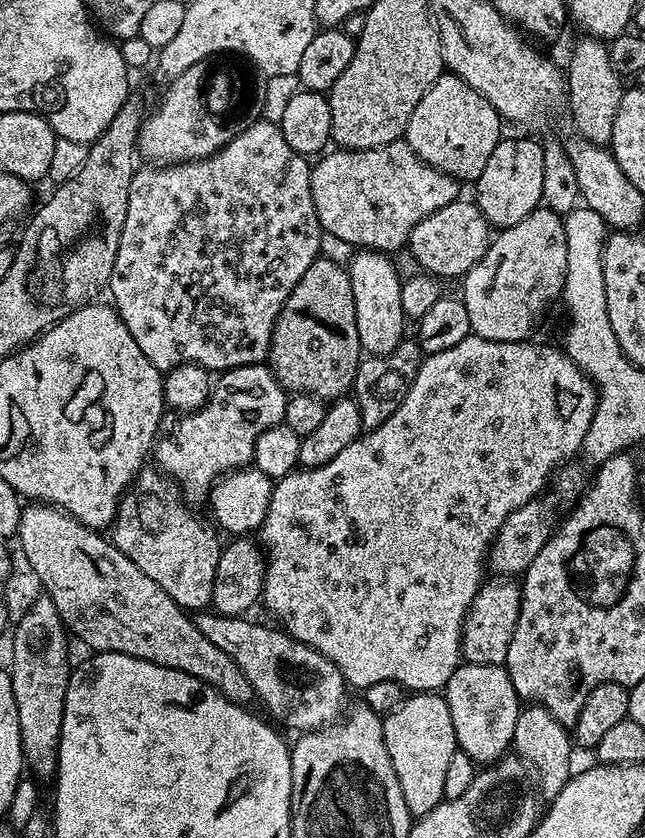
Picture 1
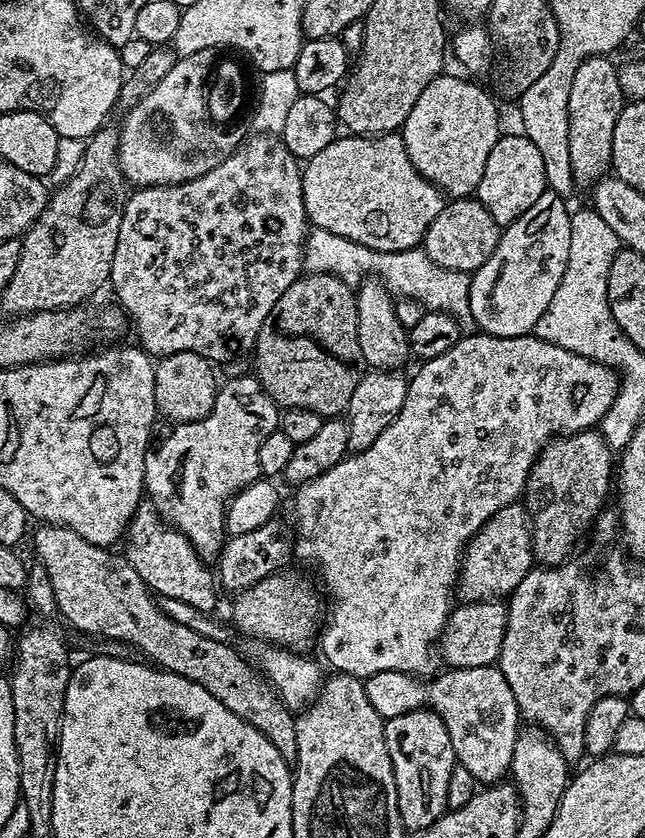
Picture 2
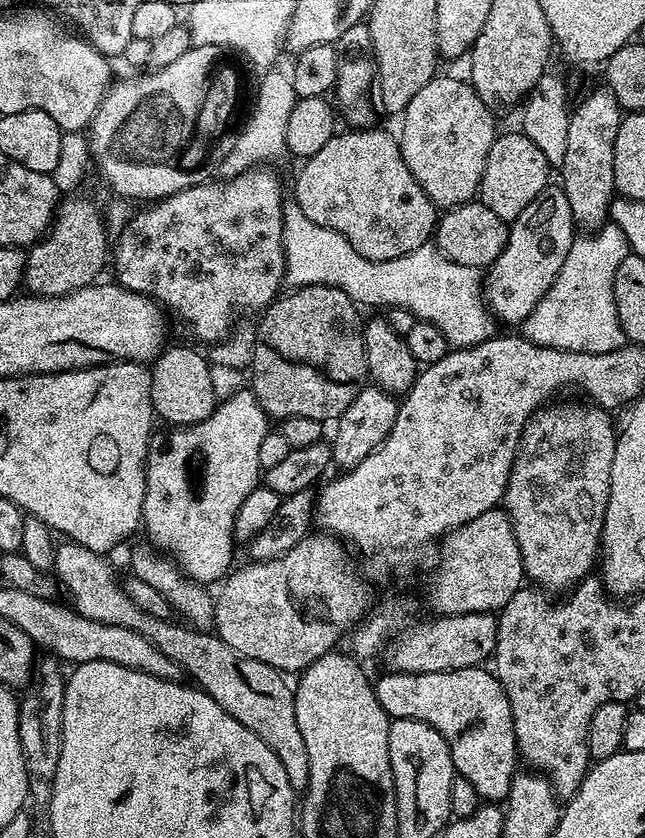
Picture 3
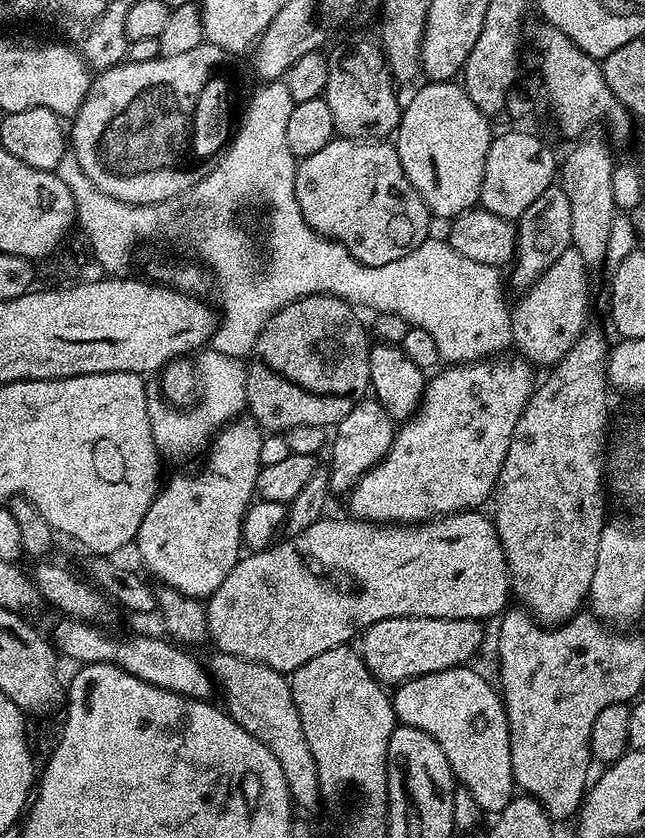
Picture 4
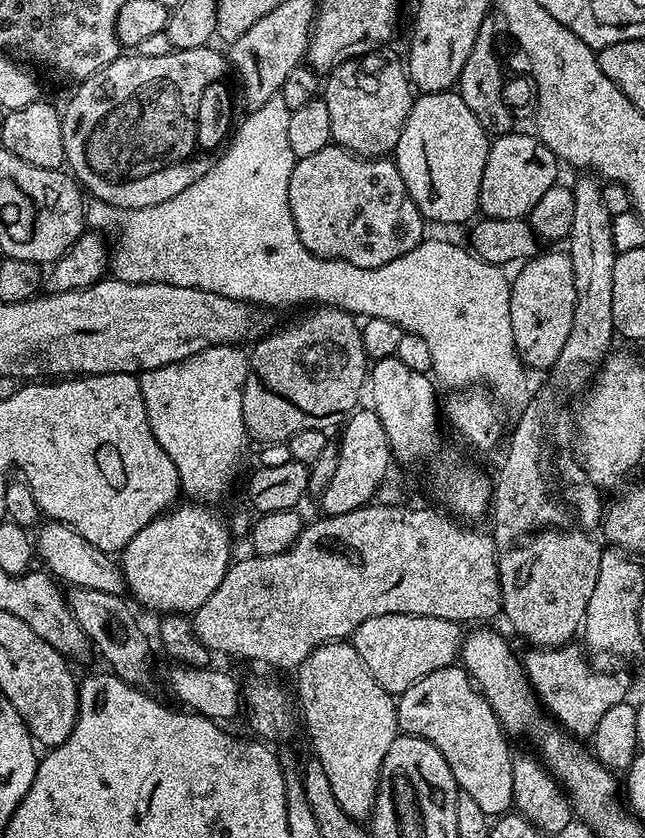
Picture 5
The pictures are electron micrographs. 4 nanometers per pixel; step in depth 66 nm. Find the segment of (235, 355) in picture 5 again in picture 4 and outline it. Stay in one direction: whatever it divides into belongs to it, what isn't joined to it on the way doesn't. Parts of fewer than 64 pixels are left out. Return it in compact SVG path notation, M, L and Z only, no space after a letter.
M204 350L195 357L196 374L199 377L198 399L189 407L176 407L159 395L152 394L148 398L148 413L150 414L150 430L154 434L154 442L161 453L172 456L192 456L195 452L203 453L211 439L225 424L237 419L245 411L248 399L248 369L245 361L231 356L228 352L208 352Z

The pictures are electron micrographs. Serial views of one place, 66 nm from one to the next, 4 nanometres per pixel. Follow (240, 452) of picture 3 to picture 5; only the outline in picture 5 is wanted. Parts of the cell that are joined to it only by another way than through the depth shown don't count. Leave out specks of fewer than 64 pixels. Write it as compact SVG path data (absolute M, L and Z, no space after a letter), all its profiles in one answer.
M181 503L157 520L150 521L145 528L138 530L138 534L134 534L134 538L130 538L130 542L122 549L124 583L130 589L130 596L132 592L131 599L144 608L153 608L156 614L197 612L202 602L206 602L206 598L210 598L210 594L218 590L222 578L228 573L234 560L231 540L233 537L230 535L226 520L223 520L207 503L186 503L190 504Z

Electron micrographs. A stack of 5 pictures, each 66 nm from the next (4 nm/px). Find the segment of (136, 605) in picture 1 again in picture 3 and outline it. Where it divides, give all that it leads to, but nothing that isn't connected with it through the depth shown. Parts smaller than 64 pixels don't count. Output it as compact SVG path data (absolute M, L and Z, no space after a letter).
M71 542L57 543L55 550L54 575L63 591L64 588L68 591L67 599L78 615L94 618L94 622L138 630L138 634L154 642L154 646L158 646L158 650L162 650L162 654L175 662L183 673L188 675L189 672L193 676L191 679L210 698L214 698L230 718L238 718L246 730L254 730L254 734L258 734L258 738L278 754L278 762L282 762L282 770L286 770L286 778L290 778L293 790L308 787L310 758L306 754L302 730L298 730L298 714L294 714L296 693L293 685L284 681L287 679L280 669L238 654L211 631L197 632L183 623L159 620L138 610L128 595L127 587L116 577L115 570L104 561L107 559L101 553Z

